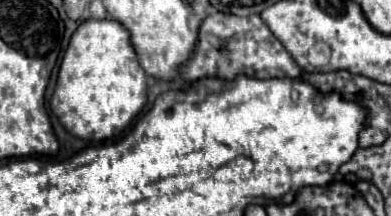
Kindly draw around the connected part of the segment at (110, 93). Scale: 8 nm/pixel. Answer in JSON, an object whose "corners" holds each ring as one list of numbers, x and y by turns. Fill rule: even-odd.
{"corners":[[111,18,85,20,71,36,61,60,51,110,67,132,83,140,103,142,123,132,147,102,147,76,129,42,129,32]]}

